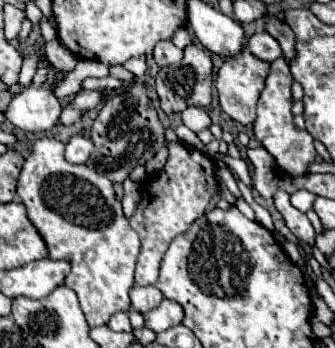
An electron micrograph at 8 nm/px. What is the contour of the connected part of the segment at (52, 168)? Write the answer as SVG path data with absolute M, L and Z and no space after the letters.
M44 137L34 143L22 167L18 195L28 209L30 221L48 245L48 257L70 261L72 271L64 279L64 285L76 291L88 325L106 325L114 313L128 311L128 291L134 285L140 239L124 217L122 203L114 197L112 181L100 173L92 173L86 165L70 165L64 159L64 143Z

